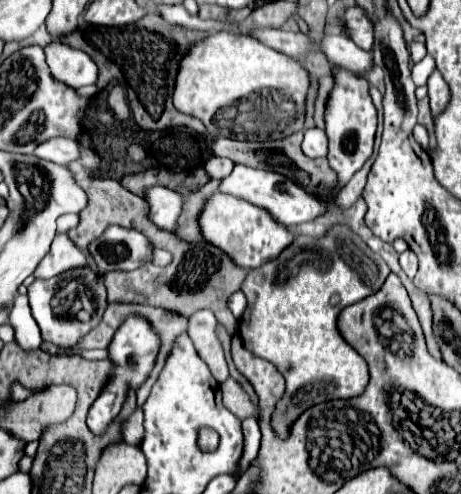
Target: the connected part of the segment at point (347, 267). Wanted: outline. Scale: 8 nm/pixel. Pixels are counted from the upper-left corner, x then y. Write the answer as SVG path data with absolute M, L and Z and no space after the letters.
M336 224L322 238L296 236L294 244L290 244L290 248L284 248L276 260L270 260L270 264L264 264L262 268L250 270L244 278L242 292L248 298L248 306L240 320L242 342L254 356L272 362L286 378L286 392L282 394L282 400L276 404L270 422L280 440L284 440L290 434L294 420L308 408L320 402L328 402L332 398L354 398L364 392L370 380L368 366L364 358L354 348L350 348L346 340L340 336L336 328L336 318L342 308L376 294L386 282L388 274L388 264L376 252L372 252L360 240L360 236L350 232L350 228L342 228L342 224Z

